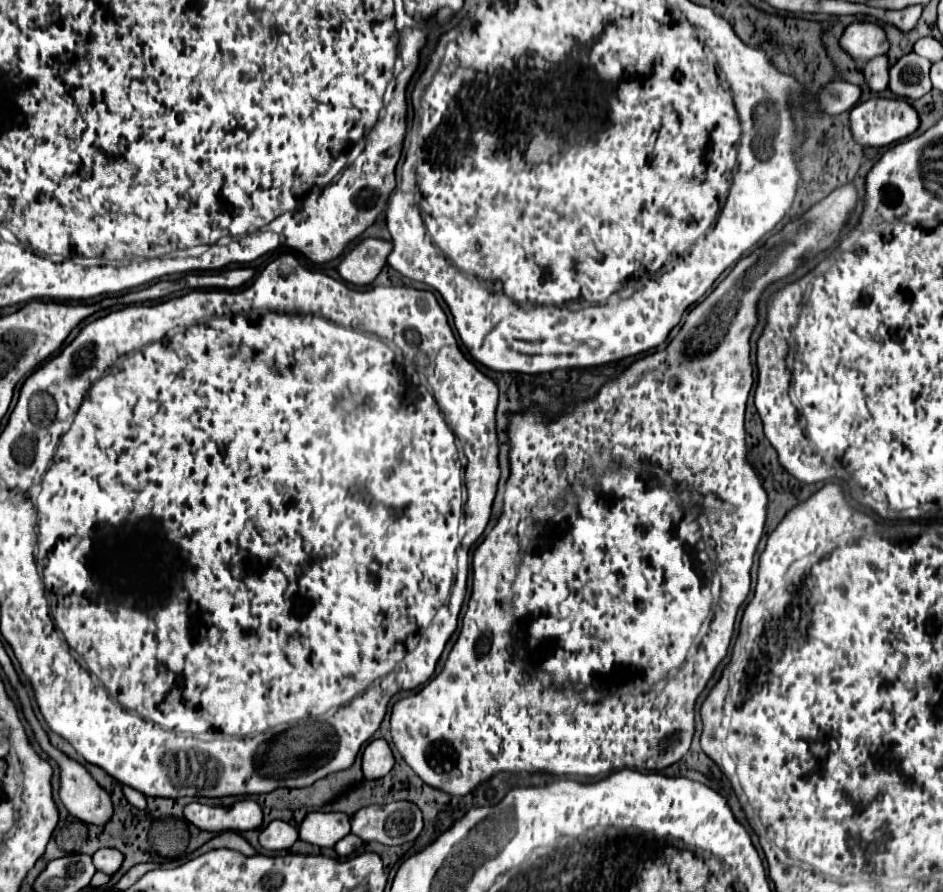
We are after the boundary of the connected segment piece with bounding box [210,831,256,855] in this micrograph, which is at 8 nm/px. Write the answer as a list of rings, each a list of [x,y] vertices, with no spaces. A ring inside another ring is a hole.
[[[232,831],[230,833],[220,833],[214,839],[210,839],[210,849],[220,849],[220,847],[240,851],[242,855],[256,855],[256,851],[248,845],[248,841],[242,835],[232,833]]]

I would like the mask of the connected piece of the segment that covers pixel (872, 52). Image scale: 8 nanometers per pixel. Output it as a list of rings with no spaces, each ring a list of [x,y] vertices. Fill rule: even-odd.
[[[852,23],[844,29],[840,37],[840,47],[854,59],[868,63],[870,59],[884,55],[888,51],[888,39],[880,25],[876,23]]]

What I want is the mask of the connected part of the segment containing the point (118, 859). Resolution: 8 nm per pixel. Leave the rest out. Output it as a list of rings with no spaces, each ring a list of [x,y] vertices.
[[[98,849],[94,855],[92,855],[92,861],[94,861],[94,867],[106,875],[112,875],[118,871],[118,867],[122,865],[122,853],[116,851],[116,849]]]

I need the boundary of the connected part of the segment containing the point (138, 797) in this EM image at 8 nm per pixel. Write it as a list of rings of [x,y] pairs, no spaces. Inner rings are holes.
[[[123,785],[122,788],[126,799],[131,805],[140,810],[144,810],[147,807],[147,801],[145,795],[143,795],[139,791],[136,791],[135,789],[132,789],[127,785]]]

